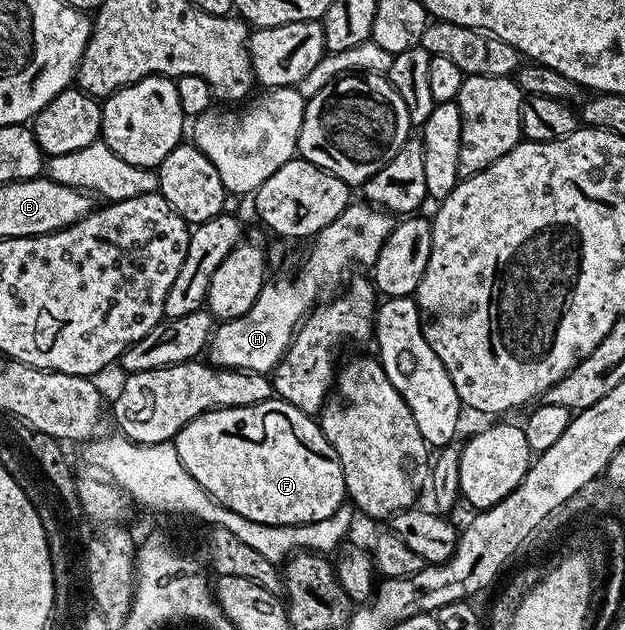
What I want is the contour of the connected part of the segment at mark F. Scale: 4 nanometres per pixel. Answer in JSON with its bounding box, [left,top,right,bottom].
[175,396,346,525]

